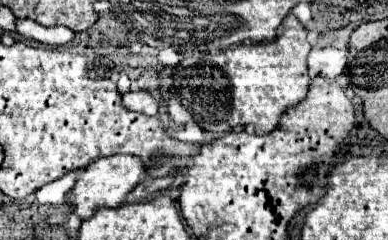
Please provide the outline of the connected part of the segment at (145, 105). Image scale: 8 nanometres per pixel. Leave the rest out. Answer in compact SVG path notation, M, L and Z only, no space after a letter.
M148 91L124 93L124 103L128 105L128 109L140 111L144 115L156 115L160 109L160 101L154 95L150 95Z

